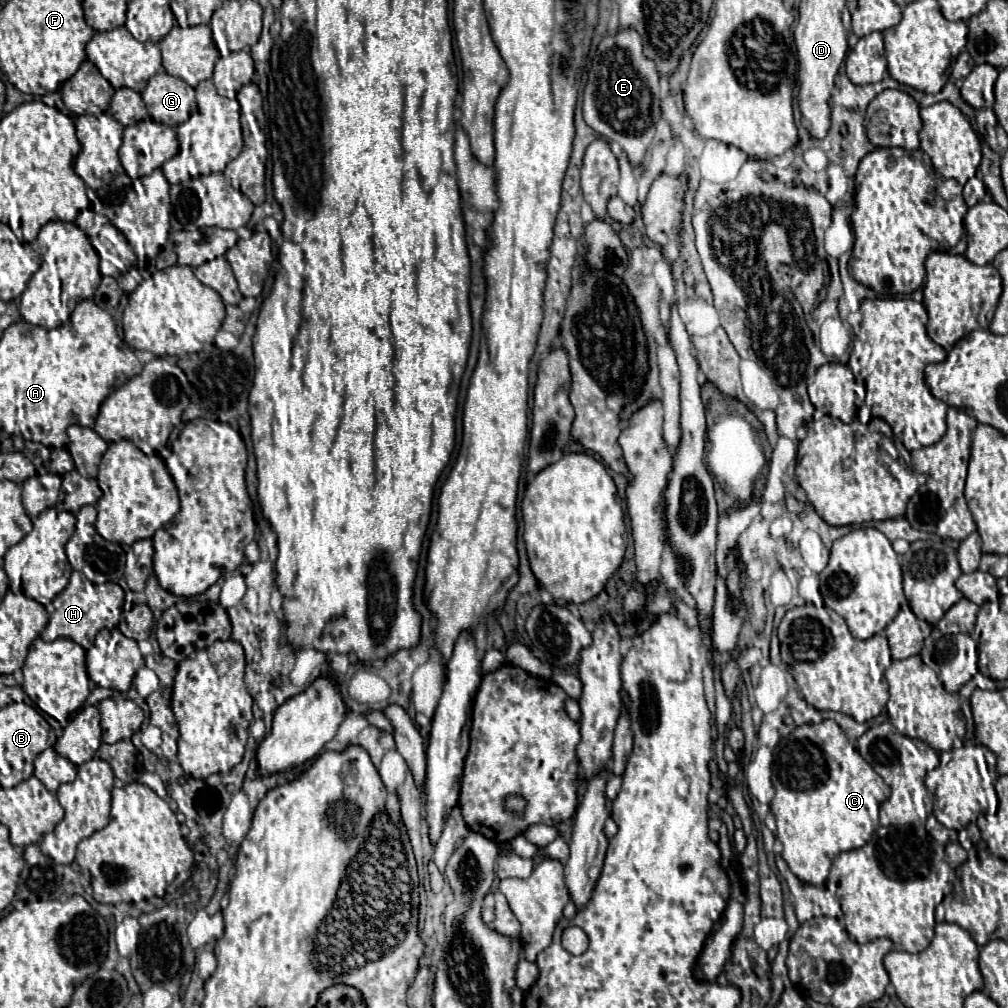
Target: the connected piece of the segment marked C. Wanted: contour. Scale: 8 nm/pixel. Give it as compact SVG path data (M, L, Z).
M830 719L818 725L796 727L788 737L784 737L776 745L772 763L772 785L776 789L776 797L772 799L770 809L778 825L776 837L784 845L782 857L790 865L792 873L796 877L802 877L802 881L810 885L822 885L826 881L836 855L866 845L866 841L878 829L880 803L890 797L890 787L862 759L862 755L846 739L840 725Z

